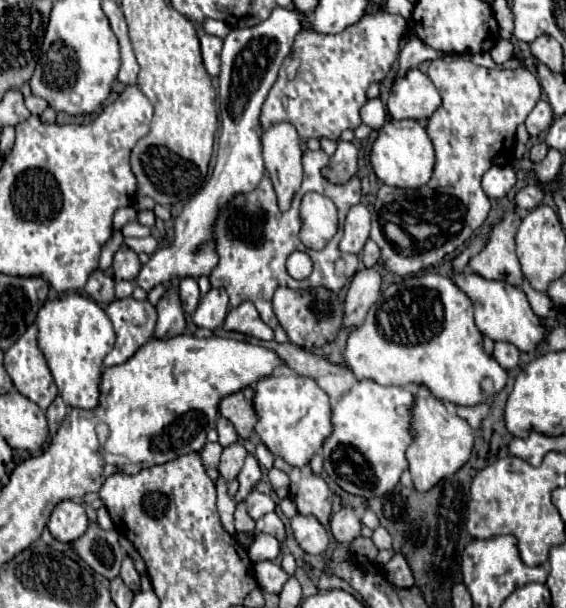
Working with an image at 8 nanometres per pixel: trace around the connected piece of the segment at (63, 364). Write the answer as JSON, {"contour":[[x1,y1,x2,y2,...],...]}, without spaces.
{"contour":[[66,293,54,301,48,301,42,305,36,317,36,325,40,329,38,333,38,347,42,349,48,367,52,371,52,377,56,381,56,387,68,407,80,407,80,409,94,409,98,405,100,397,100,381,102,381,102,361,114,347,114,329,112,321,104,313,104,309,90,297,84,297,80,293]]}

